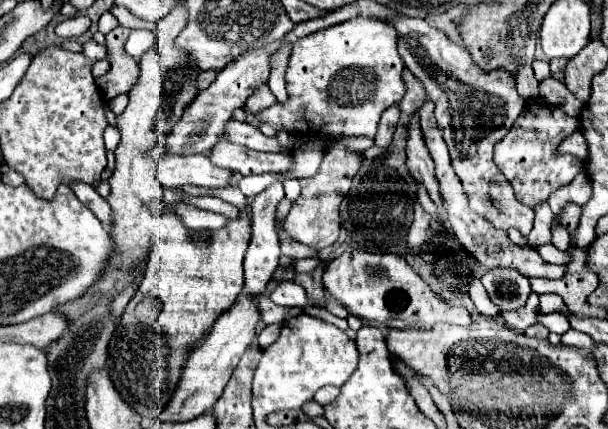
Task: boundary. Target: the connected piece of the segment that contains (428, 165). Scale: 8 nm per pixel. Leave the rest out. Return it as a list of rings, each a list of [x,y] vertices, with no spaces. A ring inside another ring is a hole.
[[[410,116],[410,124],[408,124],[408,146],[406,146],[406,154],[408,154],[408,168],[412,172],[412,176],[416,178],[416,182],[420,182],[428,196],[432,198],[432,202],[442,208],[444,206],[444,198],[440,194],[440,184],[436,182],[436,174],[434,174],[434,162],[430,158],[430,152],[422,140],[422,130],[418,126],[418,118]]]

